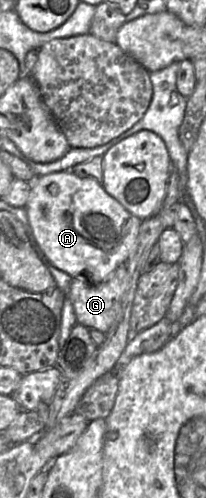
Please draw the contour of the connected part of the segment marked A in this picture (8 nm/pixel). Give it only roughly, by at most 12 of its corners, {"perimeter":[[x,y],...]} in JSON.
{"perimeter":[[36,176],[25,209],[53,266],[89,284],[142,220],[93,178]]}

